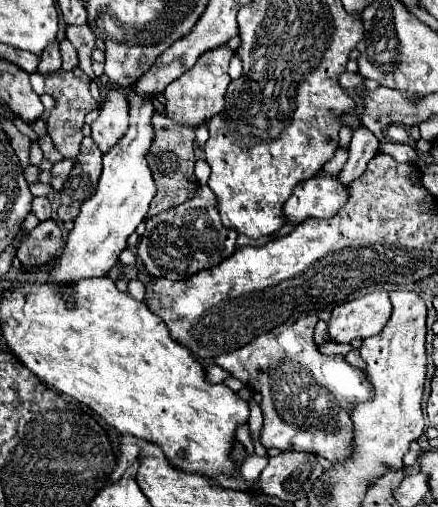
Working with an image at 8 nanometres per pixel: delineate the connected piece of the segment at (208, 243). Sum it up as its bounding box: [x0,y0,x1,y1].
[138,186,238,282]

